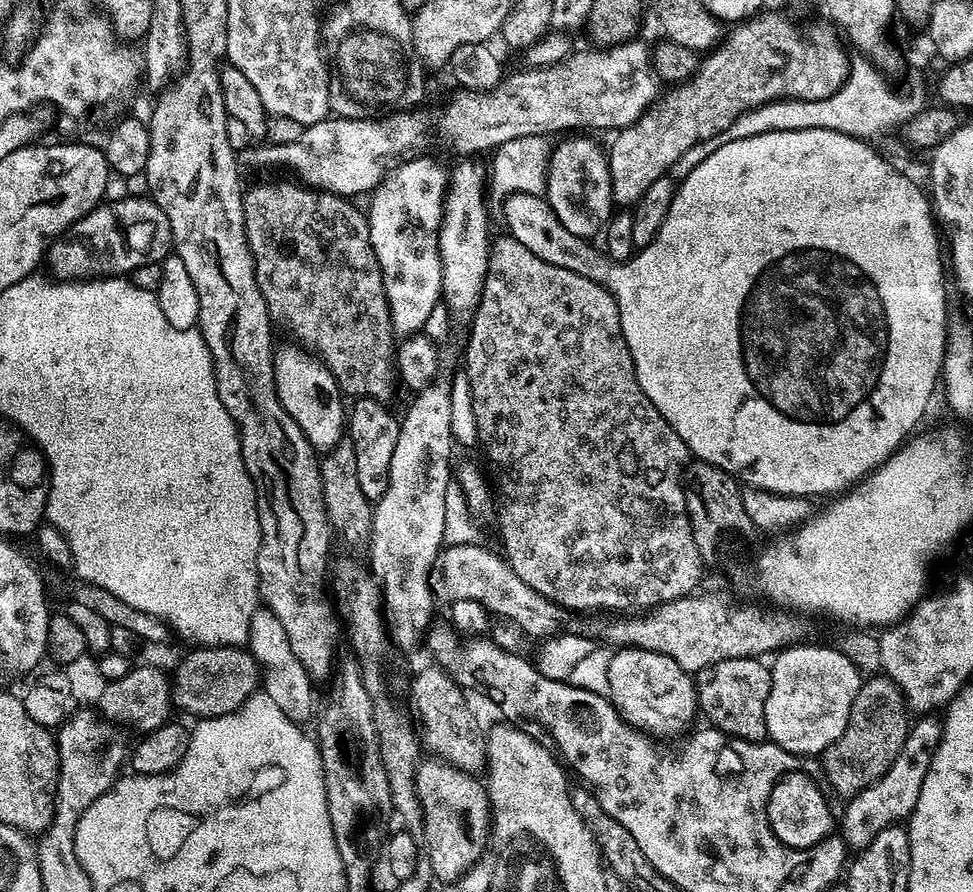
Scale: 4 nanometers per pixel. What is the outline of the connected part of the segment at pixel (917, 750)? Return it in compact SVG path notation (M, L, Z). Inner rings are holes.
M924 714L920 720L911 725L906 734L906 742L902 742L902 750L898 750L898 758L866 790L851 797L844 808L844 817L839 817L838 832L849 849L861 850L870 846L882 830L892 825L907 821L912 815L914 806L918 806L918 794L922 794L922 782L926 782L926 774L930 770L932 755L940 744L942 724L935 715ZM841 832L841 833L840 833Z

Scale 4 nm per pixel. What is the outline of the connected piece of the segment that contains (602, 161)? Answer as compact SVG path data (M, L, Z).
M591 135L569 136L572 136L569 140L551 149L546 173L546 199L570 234L592 238L596 231L597 235L607 225L614 212L608 154L588 137Z

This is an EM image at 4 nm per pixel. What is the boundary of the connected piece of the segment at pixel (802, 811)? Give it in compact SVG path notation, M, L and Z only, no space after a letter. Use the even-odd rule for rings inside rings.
M788 772L772 788L767 800L767 822L783 846L810 850L821 845L833 833L835 815L832 816L828 800L816 783L813 777L801 772Z

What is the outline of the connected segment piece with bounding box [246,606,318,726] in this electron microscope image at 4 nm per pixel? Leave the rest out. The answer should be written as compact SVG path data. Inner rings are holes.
M267 606L257 608L254 618L250 624L250 634L246 645L252 656L259 661L262 667L262 690L270 698L274 698L274 703L278 705L278 710L290 718L290 722L304 726L313 719L314 709L317 707L317 697L312 697L313 676L298 662L293 648L290 647L290 638L286 638L286 629L282 627L282 622L274 618L274 614Z

